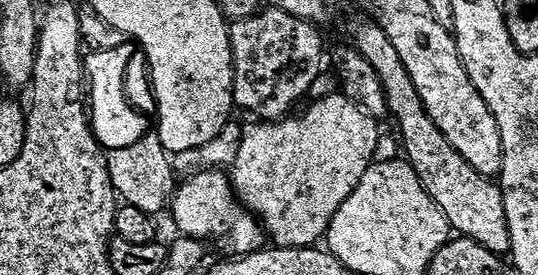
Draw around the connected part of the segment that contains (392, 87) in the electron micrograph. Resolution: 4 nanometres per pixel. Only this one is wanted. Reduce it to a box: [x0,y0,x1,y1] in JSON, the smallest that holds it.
[350,19,510,255]

